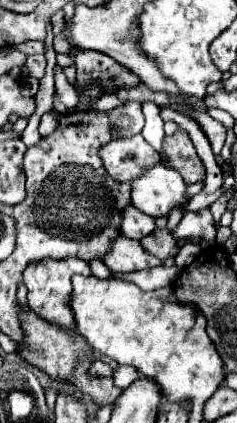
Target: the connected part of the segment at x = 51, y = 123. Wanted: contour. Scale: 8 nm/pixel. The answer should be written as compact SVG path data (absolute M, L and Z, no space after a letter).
M48 111L42 115L42 121L40 121L40 135L42 137L46 137L54 129L58 129L58 117L62 117L58 111Z

